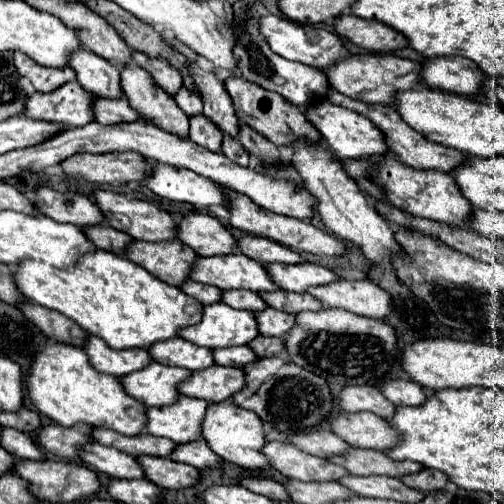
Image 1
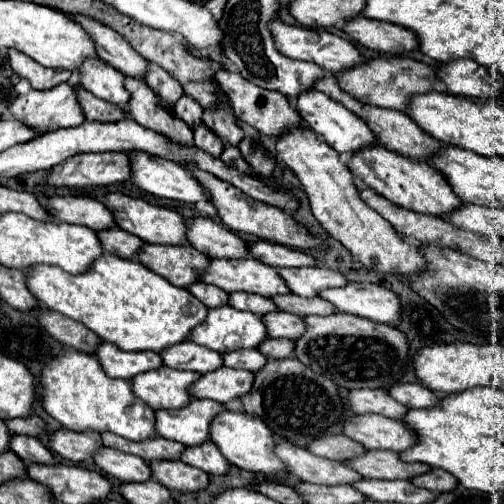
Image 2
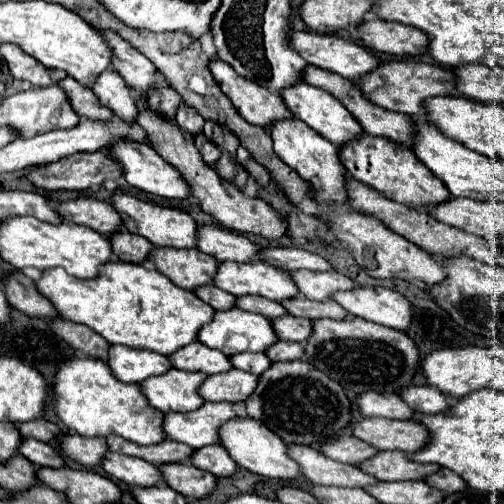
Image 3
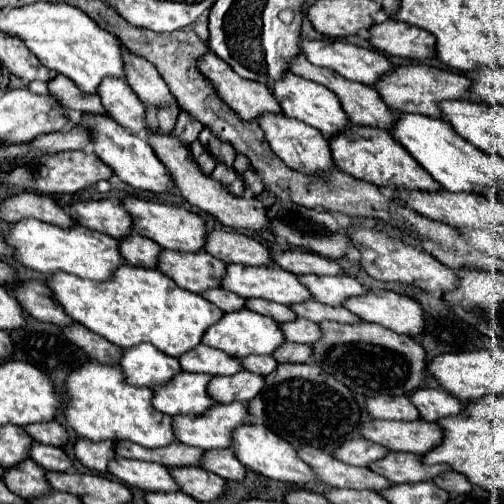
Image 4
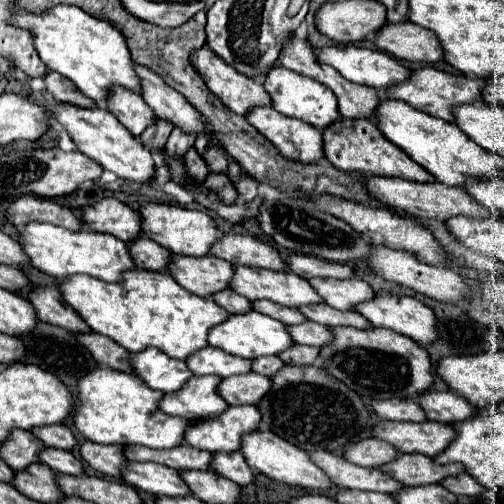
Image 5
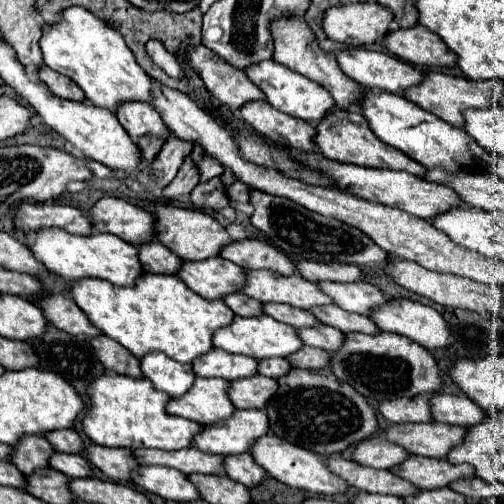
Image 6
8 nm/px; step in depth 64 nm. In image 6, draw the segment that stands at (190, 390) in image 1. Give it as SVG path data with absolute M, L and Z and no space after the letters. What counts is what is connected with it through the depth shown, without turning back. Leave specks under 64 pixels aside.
M260 374L230 382L230 400L236 408L264 410L264 404L268 404L274 392L276 392L276 380Z

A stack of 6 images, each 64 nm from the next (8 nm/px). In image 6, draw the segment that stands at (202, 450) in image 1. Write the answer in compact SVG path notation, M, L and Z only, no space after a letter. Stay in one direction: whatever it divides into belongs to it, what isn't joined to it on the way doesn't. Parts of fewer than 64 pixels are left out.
M250 454L226 456L224 468L226 468L226 476L228 478L232 478L236 482L242 482L248 488L254 488L260 482L264 482L264 478L268 478L264 468L260 468L256 462L252 462Z

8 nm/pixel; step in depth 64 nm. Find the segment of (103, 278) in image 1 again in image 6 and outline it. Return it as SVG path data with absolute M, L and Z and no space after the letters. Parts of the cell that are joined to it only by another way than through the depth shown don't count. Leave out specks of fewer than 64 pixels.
M144 272L132 288L98 278L84 278L74 284L72 298L96 328L120 342L136 358L148 352L164 352L178 362L192 364L214 348L214 332L232 324L232 310L224 300L206 300L192 292L178 276L166 274Z

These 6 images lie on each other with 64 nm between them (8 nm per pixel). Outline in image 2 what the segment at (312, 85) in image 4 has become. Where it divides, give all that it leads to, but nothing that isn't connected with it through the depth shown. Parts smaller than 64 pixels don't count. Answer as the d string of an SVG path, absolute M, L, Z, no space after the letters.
M312 90L312 92L302 92L296 98L296 112L300 114L300 118L316 132L322 136L324 142L328 142L336 152L356 152L360 148L366 148L370 144L376 142L374 134L368 130L366 122L360 120L356 114L352 114L348 108L340 106L336 100L330 100L330 96L324 96L324 92Z

